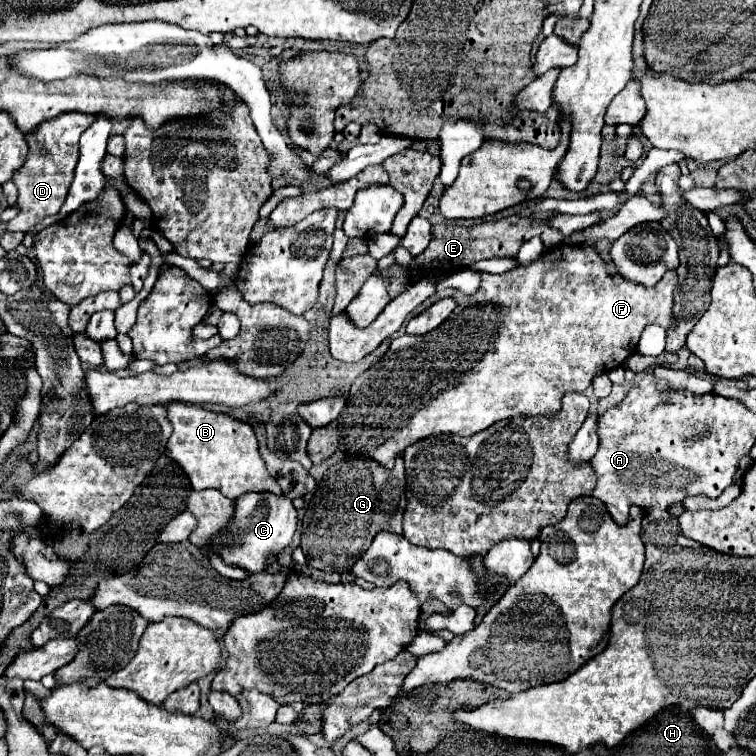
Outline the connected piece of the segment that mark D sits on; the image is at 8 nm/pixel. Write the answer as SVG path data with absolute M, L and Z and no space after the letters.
M61 113L53 119L43 121L37 125L29 135L29 153L21 169L13 173L13 183L19 189L19 215L7 223L9 231L23 231L27 233L35 225L39 225L47 217L55 217L57 211L65 203L65 195L69 191L69 183L73 181L73 171L77 165L77 141L81 133L95 121L95 115L89 113Z

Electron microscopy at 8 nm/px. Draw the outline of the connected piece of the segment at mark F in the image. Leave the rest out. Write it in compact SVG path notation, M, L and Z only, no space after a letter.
M557 245L549 251L545 251L539 259L535 259L529 265L517 265L515 269L501 273L501 275L491 275L491 273L481 273L481 285L477 289L477 293L467 295L459 289L453 291L453 299L457 301L455 311L449 315L449 319L445 323L441 323L437 329L425 333L425 335L401 335L397 339L391 341L391 347L387 349L387 353L383 355L383 359L379 363L375 363L371 369L367 369L361 377L355 379L355 383L351 385L351 395L347 397L345 403L345 411L339 415L337 425L341 431L341 443L339 447L349 453L363 453L369 455L371 459L377 459L377 463L385 465L385 467L393 467L393 461L399 453L405 451L405 447L417 439L429 437L429 435L439 435L439 433L457 433L457 435L473 435L479 433L487 427L491 427L493 423L501 421L501 419L509 419L515 415L553 415L559 411L559 399L565 391L583 391L591 385L591 379L595 375L601 373L609 373L617 367L621 367L625 363L625 359L629 355L633 355L633 351L637 349L639 337L643 333L643 329L649 323L659 323L665 329L669 329L671 325L677 325L679 321L673 317L673 293L677 289L677 271L671 269L667 271L661 281L653 287L643 287L639 283L633 283L629 279L625 279L619 273L609 275L609 271L605 269L605 261L601 259L601 255L595 251L593 245Z

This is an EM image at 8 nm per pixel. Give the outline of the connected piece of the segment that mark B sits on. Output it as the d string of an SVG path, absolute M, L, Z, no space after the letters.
M181 401L167 405L167 419L173 427L167 443L167 457L185 471L195 491L213 487L229 499L237 499L247 491L281 493L281 487L265 469L257 451L257 437L247 421Z

